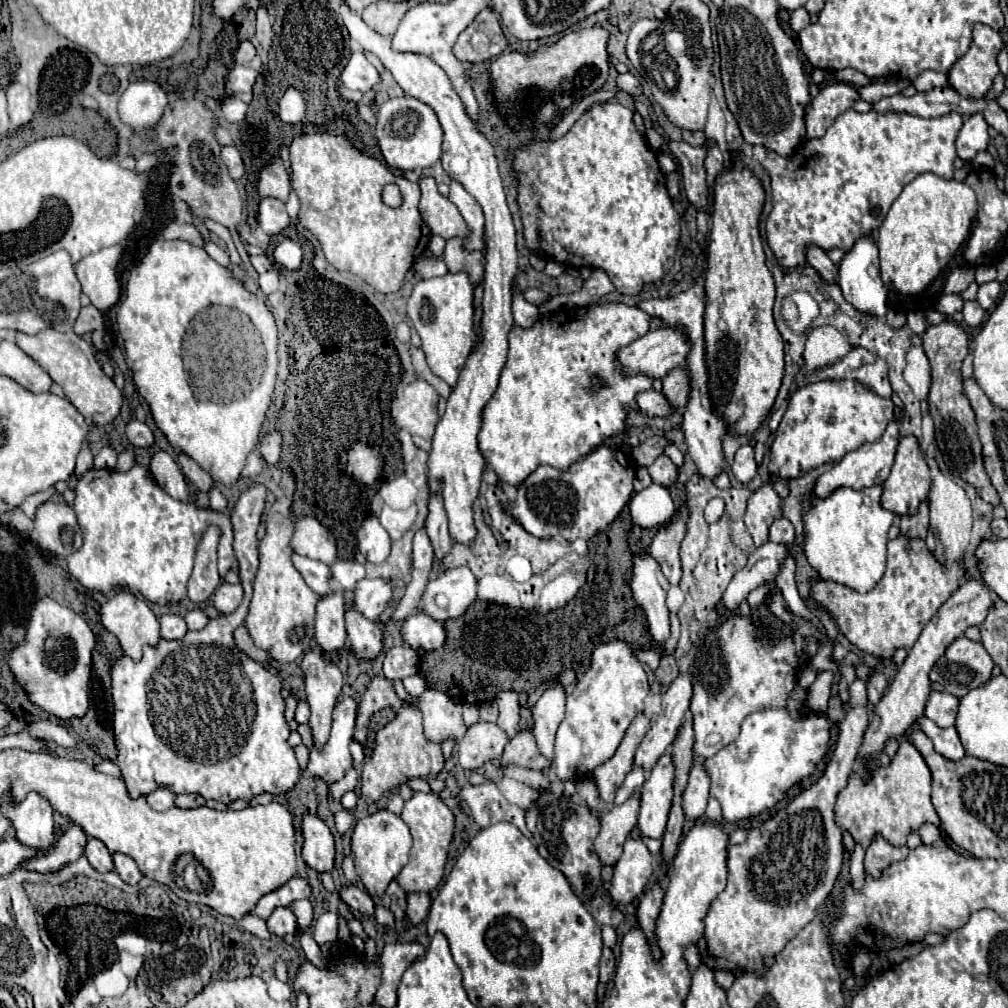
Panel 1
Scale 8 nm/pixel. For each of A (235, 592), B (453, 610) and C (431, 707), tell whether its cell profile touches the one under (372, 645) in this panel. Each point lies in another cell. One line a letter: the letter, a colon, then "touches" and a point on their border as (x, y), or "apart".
A: apart
B: apart
C: apart

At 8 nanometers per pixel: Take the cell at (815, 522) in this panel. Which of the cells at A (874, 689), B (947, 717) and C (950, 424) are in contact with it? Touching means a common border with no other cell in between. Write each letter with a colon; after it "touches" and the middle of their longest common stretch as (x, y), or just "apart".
A: apart
B: apart
C: apart

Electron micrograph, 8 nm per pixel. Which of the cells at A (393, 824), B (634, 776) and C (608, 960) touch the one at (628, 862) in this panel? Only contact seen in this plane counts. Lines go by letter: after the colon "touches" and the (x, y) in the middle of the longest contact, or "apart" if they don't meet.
A: apart
B: apart
C: apart

